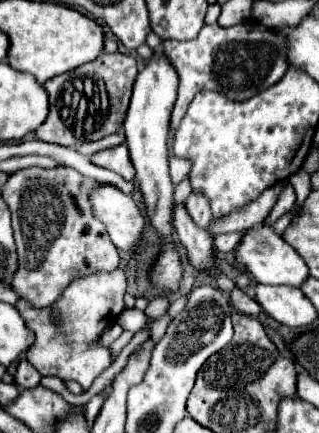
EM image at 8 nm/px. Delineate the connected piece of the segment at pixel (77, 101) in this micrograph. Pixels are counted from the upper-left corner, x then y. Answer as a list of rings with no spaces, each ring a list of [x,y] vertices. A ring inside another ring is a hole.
[[[102,52],[94,62],[48,80],[44,88],[50,96],[50,114],[44,122],[44,128],[36,130],[36,136],[44,142],[74,146],[118,132],[126,118],[136,72],[138,70],[134,56],[120,52]]]

